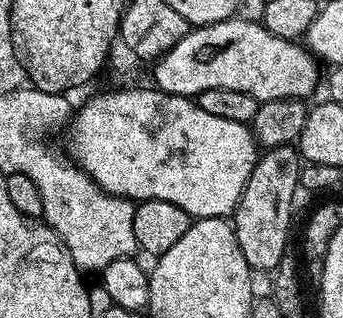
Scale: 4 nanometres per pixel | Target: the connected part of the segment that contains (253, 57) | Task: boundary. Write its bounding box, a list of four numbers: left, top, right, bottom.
[154,19,322,102]

